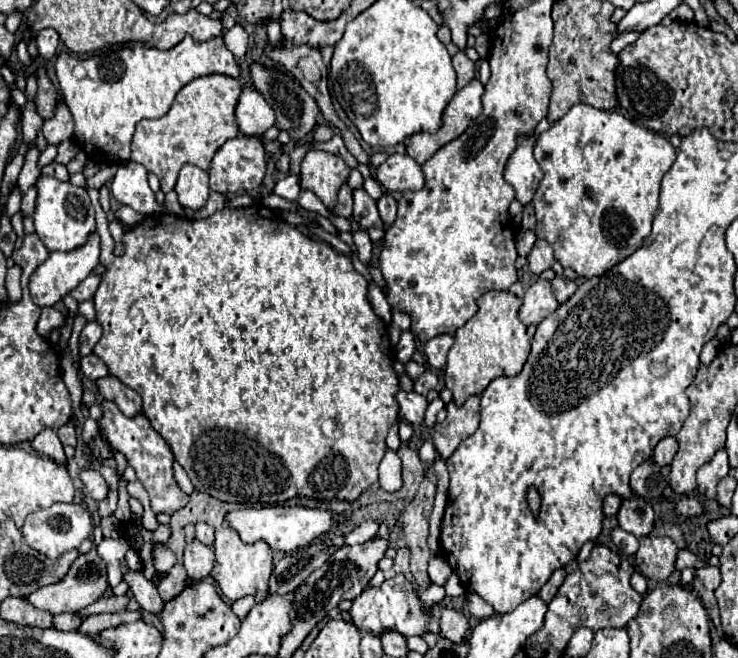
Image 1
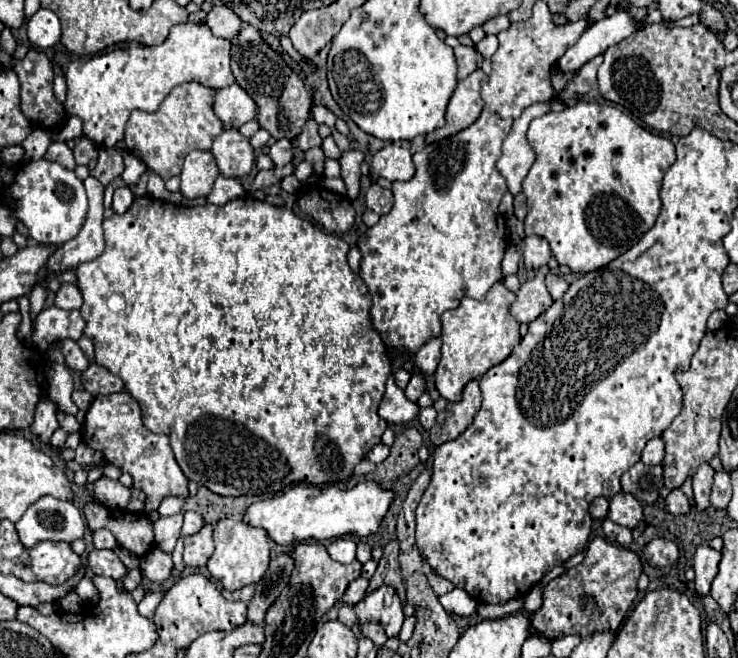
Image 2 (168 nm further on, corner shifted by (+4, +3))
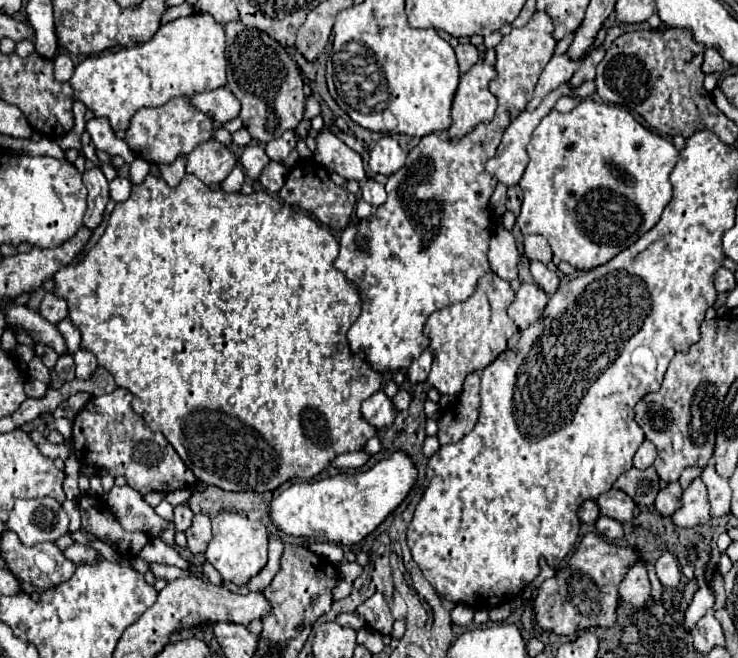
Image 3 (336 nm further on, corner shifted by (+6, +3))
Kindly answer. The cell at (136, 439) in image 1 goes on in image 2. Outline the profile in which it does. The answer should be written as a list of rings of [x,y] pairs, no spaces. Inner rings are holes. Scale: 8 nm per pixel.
[[[117,392],[109,396],[97,396],[85,416],[81,440],[93,450],[101,452],[103,458],[117,466],[121,472],[133,476],[133,488],[147,494],[145,510],[157,510],[159,502],[171,492],[171,496],[189,496],[187,478],[175,462],[169,446],[169,436],[149,432],[141,422],[141,408],[129,392]]]

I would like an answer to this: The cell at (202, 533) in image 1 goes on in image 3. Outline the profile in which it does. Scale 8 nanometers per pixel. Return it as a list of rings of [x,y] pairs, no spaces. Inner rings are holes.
[[[179,504],[175,508],[175,518],[173,518],[173,524],[179,532],[185,532],[189,526],[191,526],[191,520],[193,520],[193,512],[187,504]]]

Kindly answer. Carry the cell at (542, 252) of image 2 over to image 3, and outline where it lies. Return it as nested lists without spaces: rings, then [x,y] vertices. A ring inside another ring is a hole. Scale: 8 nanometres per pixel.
[[[525,236],[523,240],[523,248],[525,248],[525,256],[529,260],[539,260],[543,264],[551,262],[551,248],[549,248],[549,242],[543,238],[543,236]]]

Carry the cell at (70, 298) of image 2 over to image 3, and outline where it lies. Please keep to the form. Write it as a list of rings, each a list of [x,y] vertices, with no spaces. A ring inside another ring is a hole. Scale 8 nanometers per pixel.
[[[47,292],[41,302],[41,316],[51,320],[51,324],[57,324],[67,316],[67,300],[55,292]]]

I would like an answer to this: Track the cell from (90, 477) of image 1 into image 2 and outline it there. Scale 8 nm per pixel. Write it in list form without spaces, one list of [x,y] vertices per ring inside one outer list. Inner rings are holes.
[[[103,476],[95,482],[95,500],[103,506],[125,510],[131,500],[131,490],[125,488],[119,480],[109,480]]]

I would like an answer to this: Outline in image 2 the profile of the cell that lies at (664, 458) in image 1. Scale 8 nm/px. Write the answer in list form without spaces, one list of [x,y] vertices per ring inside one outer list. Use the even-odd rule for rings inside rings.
[[[653,438],[647,442],[647,446],[643,448],[641,452],[641,462],[643,464],[649,464],[649,466],[655,466],[655,464],[661,464],[665,456],[665,448],[663,448],[663,442],[661,438]]]

